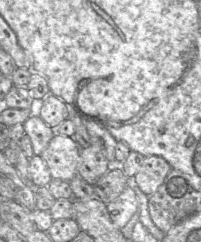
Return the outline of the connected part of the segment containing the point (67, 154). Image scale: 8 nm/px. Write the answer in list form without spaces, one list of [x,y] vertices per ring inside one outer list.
[[[55,134],[40,156],[52,178],[70,182],[78,175],[80,147],[73,137]]]

